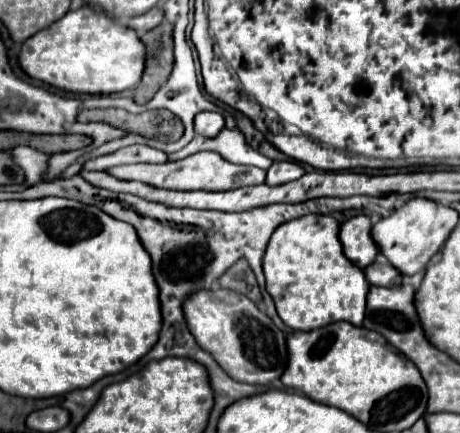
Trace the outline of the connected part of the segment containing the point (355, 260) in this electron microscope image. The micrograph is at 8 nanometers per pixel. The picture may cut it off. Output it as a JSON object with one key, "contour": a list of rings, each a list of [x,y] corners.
{"contour":[[[357,215],[341,223],[339,239],[345,257],[359,269],[365,269],[375,261],[377,245],[371,239],[371,221],[367,215]]]}

